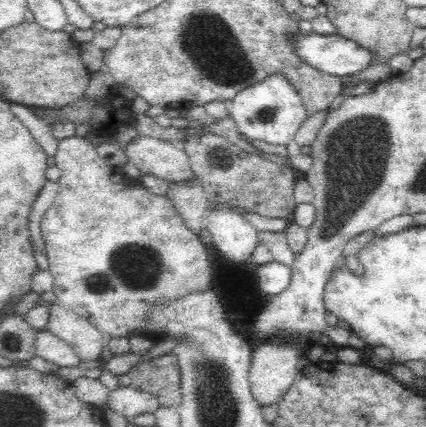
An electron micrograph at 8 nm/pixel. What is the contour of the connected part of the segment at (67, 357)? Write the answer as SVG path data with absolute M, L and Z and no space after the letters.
M46 329L37 331L34 345L36 356L44 358L47 362L53 362L59 367L71 366L73 368L81 364L81 359L71 346Z

